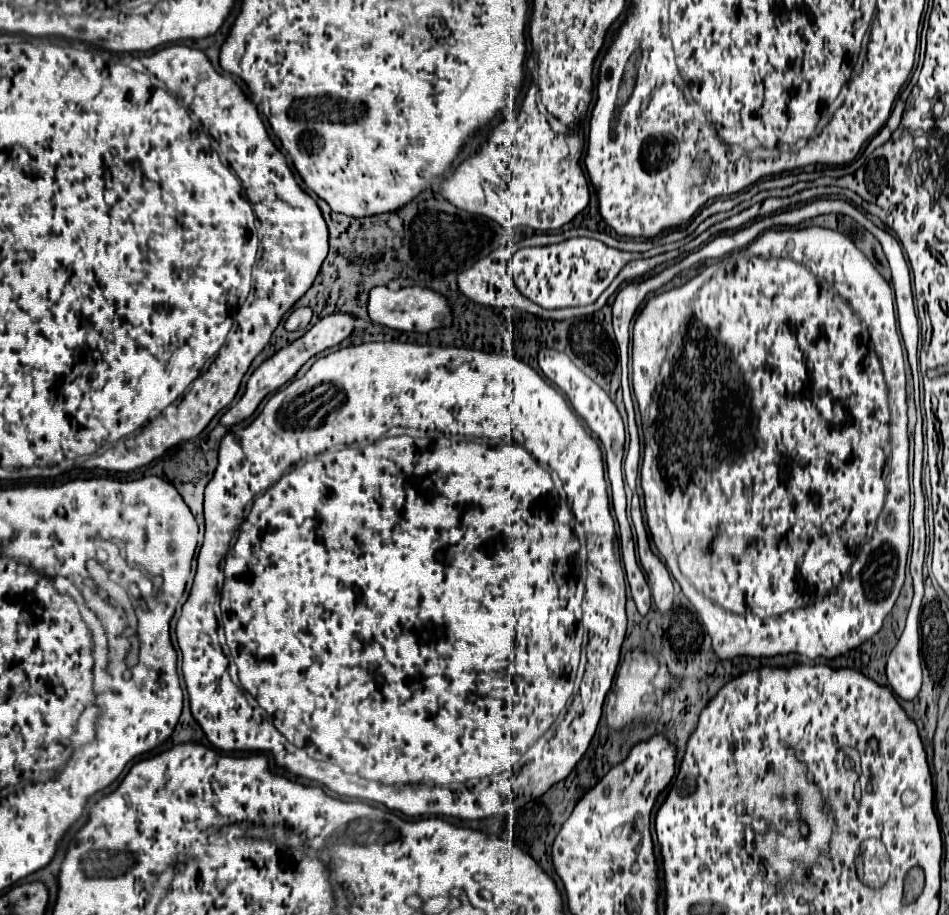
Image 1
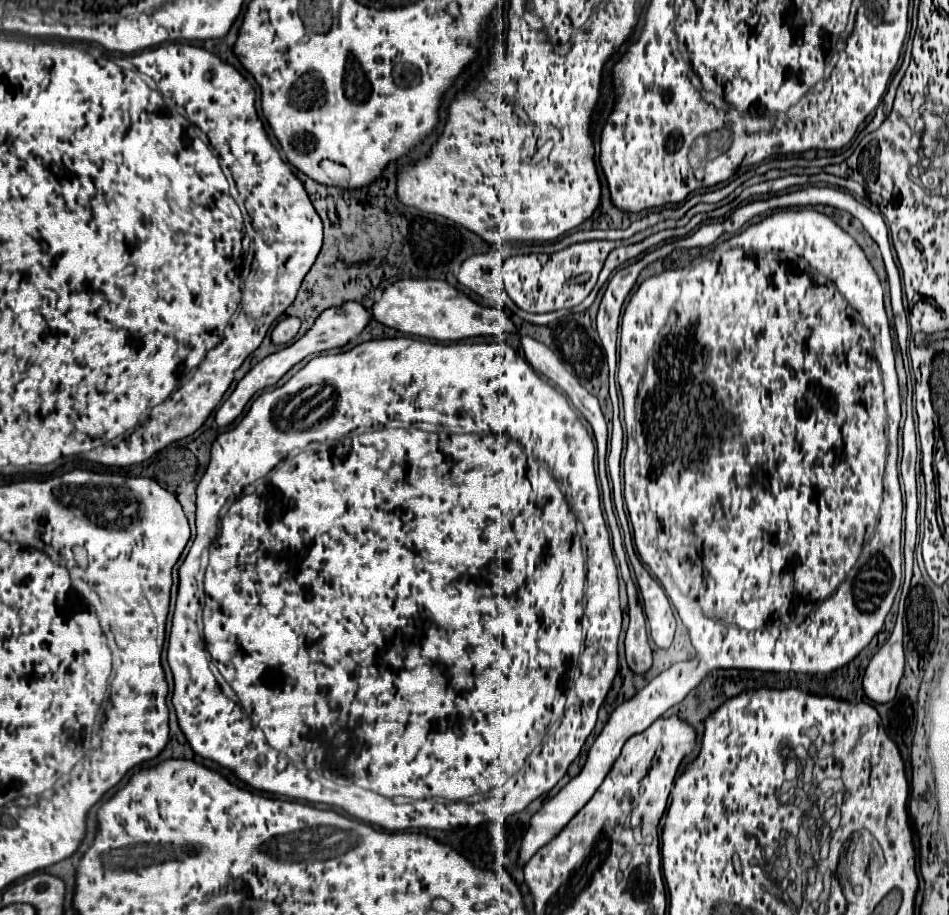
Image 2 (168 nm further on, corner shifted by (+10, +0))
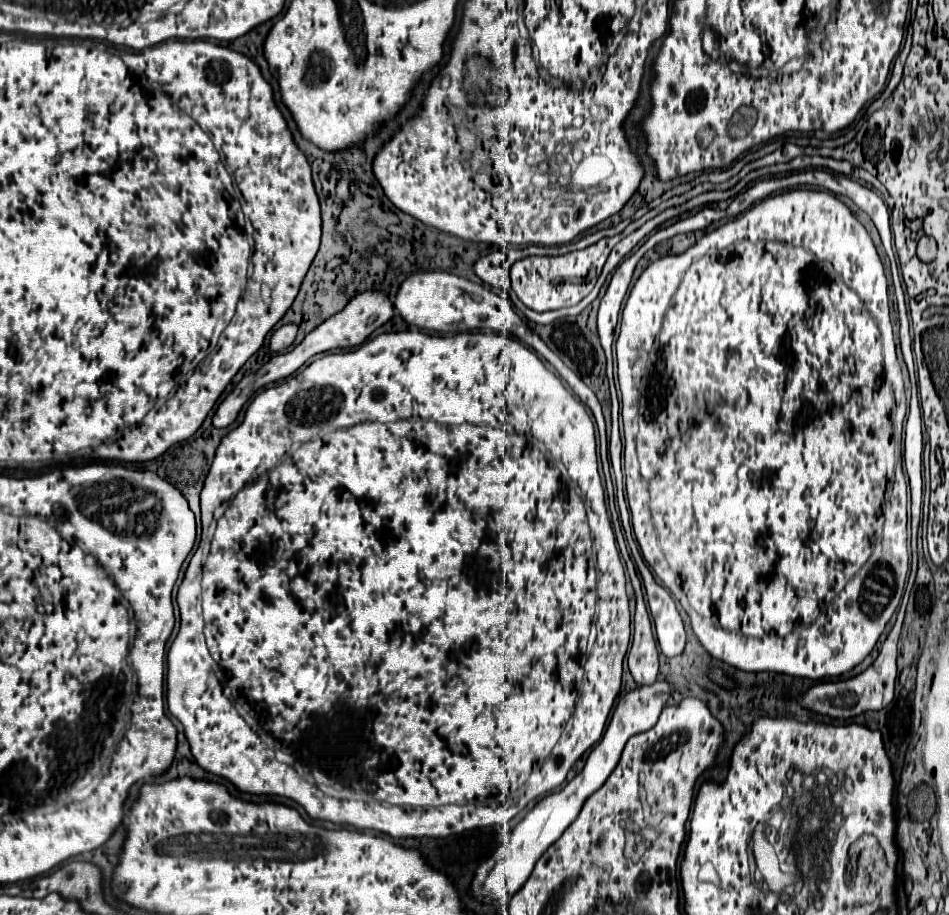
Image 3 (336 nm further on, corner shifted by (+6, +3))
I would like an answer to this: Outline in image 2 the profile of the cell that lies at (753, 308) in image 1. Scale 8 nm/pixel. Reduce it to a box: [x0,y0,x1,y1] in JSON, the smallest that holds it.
[520,206,904,864]

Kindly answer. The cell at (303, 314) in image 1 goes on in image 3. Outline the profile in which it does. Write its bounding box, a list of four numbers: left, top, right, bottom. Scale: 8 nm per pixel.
[270,325,298,351]

